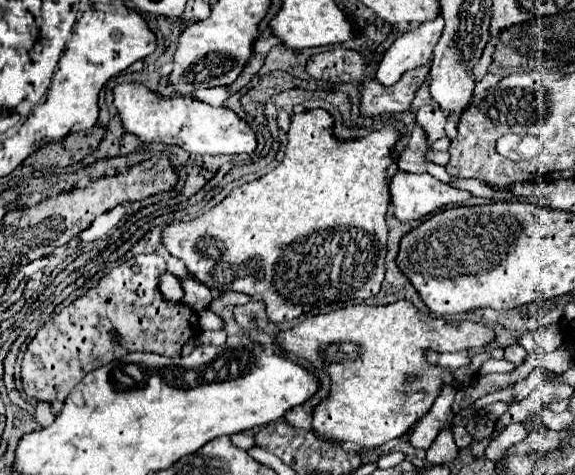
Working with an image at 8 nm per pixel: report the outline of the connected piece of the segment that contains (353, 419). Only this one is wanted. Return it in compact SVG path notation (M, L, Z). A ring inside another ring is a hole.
M396 301L390 305L350 305L326 315L308 317L296 327L282 331L278 335L278 345L298 357L308 359L314 367L324 369L332 379L330 397L324 399L314 409L312 427L316 433L326 435L328 439L352 441L362 447L380 447L390 439L402 437L408 433L432 407L434 399L444 387L444 373L448 369L432 365L426 361L424 351L462 351L474 347L486 347L496 339L496 333L472 321L450 323L440 317L430 317L418 311L410 301Z

